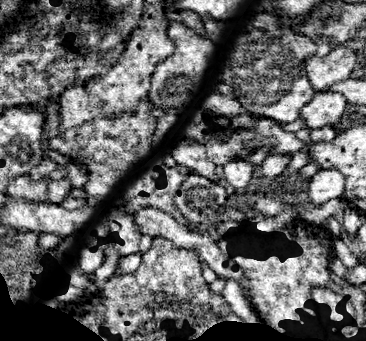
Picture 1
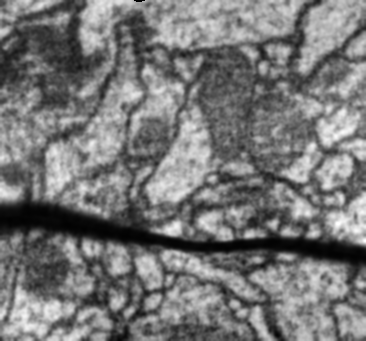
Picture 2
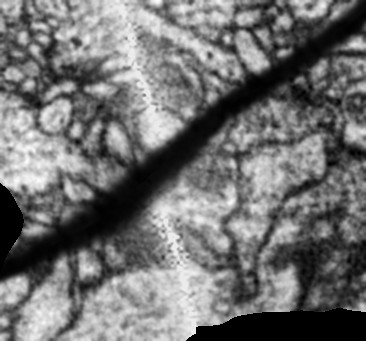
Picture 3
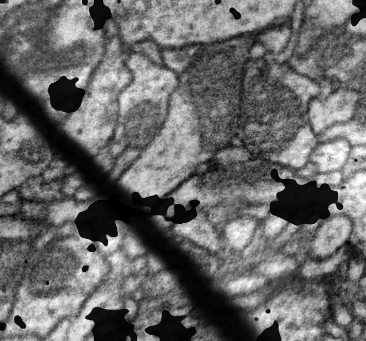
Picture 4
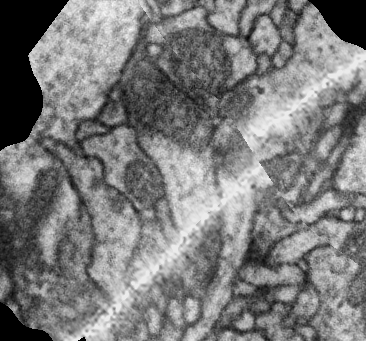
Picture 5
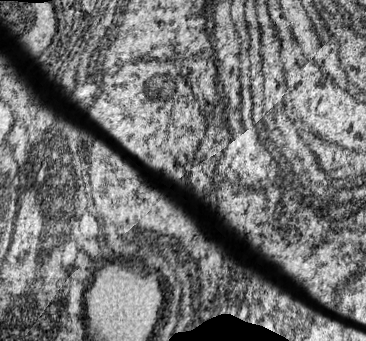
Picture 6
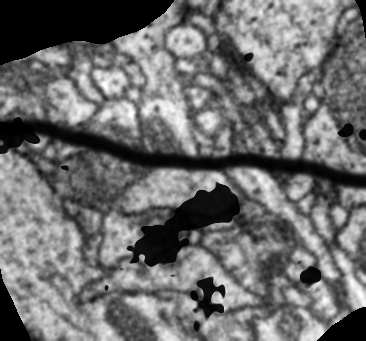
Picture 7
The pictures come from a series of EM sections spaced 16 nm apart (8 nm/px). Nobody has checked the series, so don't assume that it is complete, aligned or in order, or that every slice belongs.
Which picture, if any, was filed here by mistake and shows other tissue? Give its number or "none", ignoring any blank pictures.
6

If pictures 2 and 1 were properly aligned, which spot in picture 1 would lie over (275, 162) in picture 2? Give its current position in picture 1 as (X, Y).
(262, 99)

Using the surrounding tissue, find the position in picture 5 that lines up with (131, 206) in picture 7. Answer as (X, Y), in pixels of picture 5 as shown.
(147, 144)

